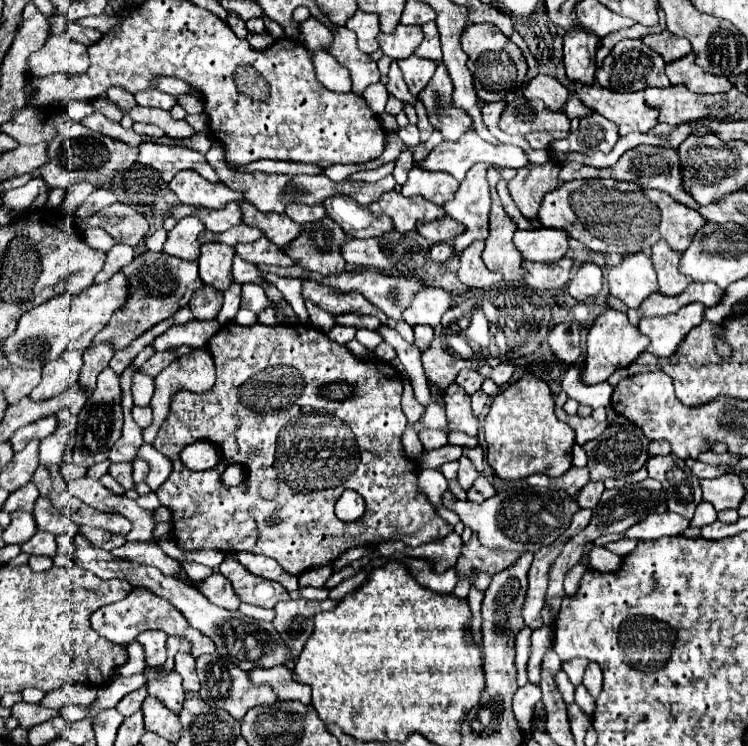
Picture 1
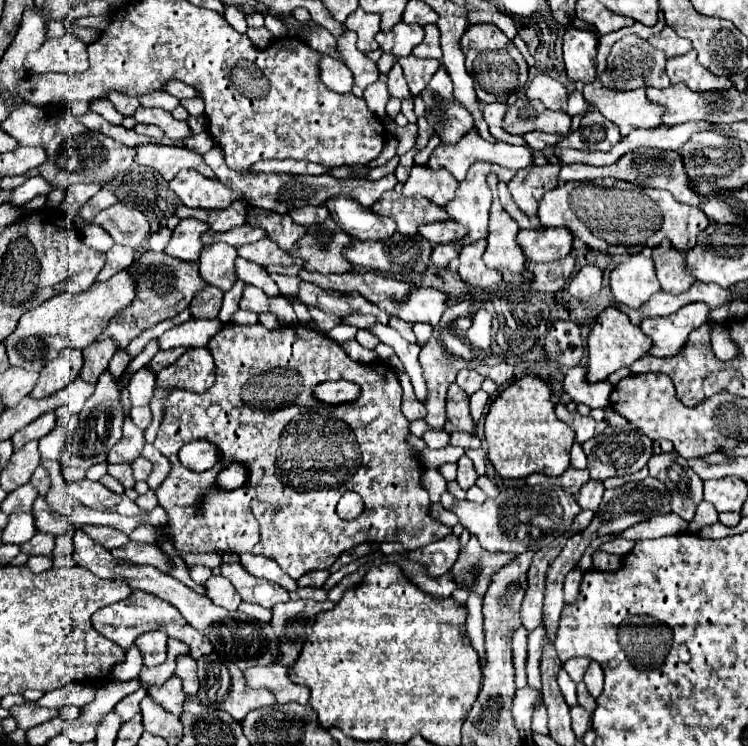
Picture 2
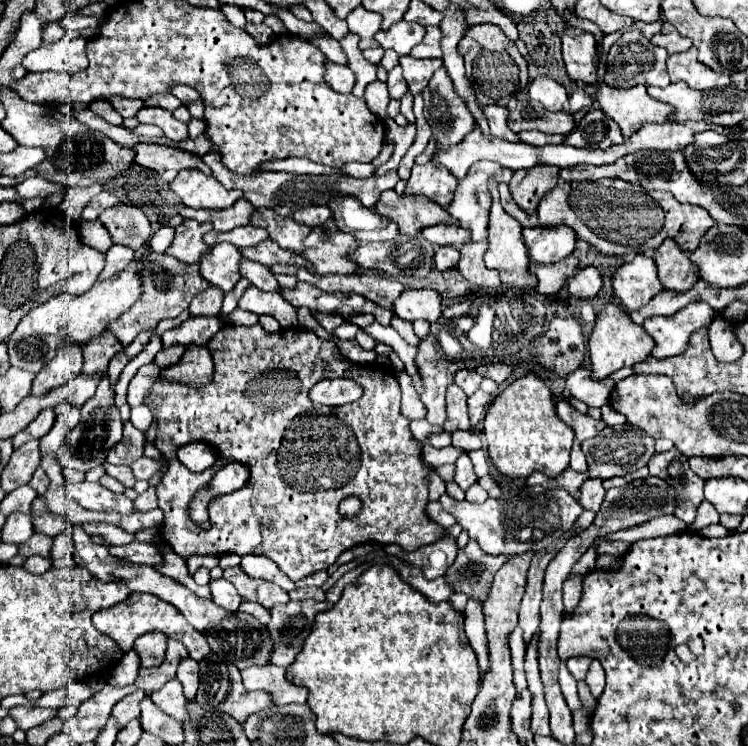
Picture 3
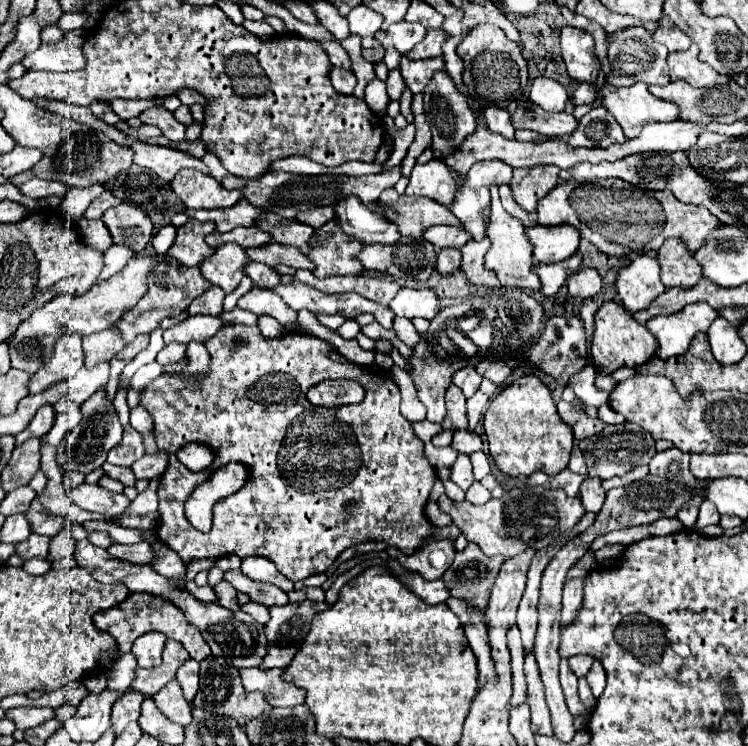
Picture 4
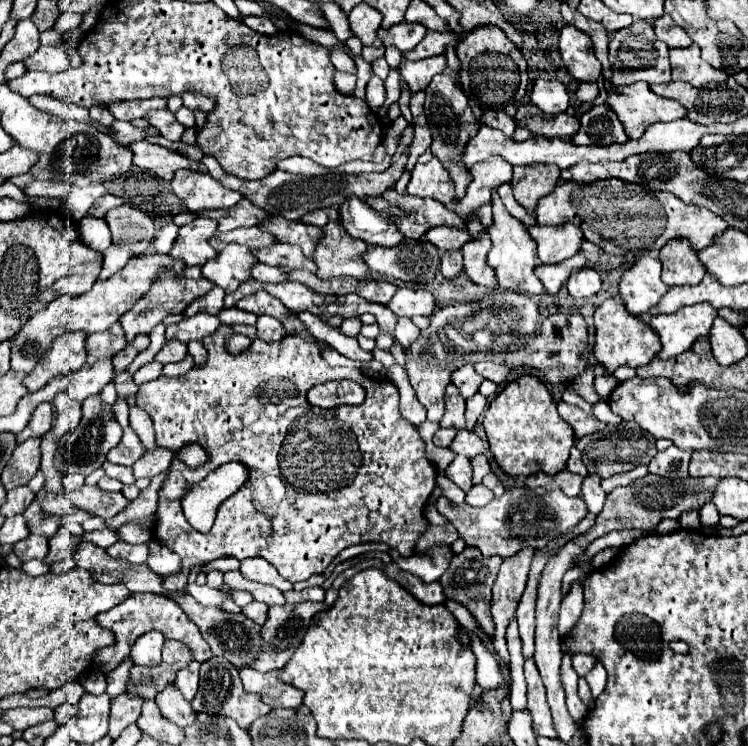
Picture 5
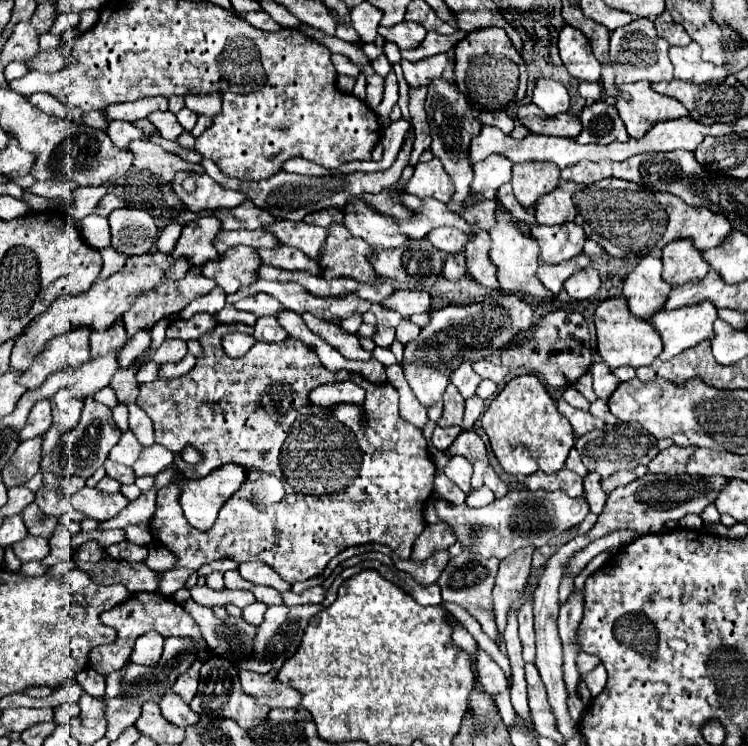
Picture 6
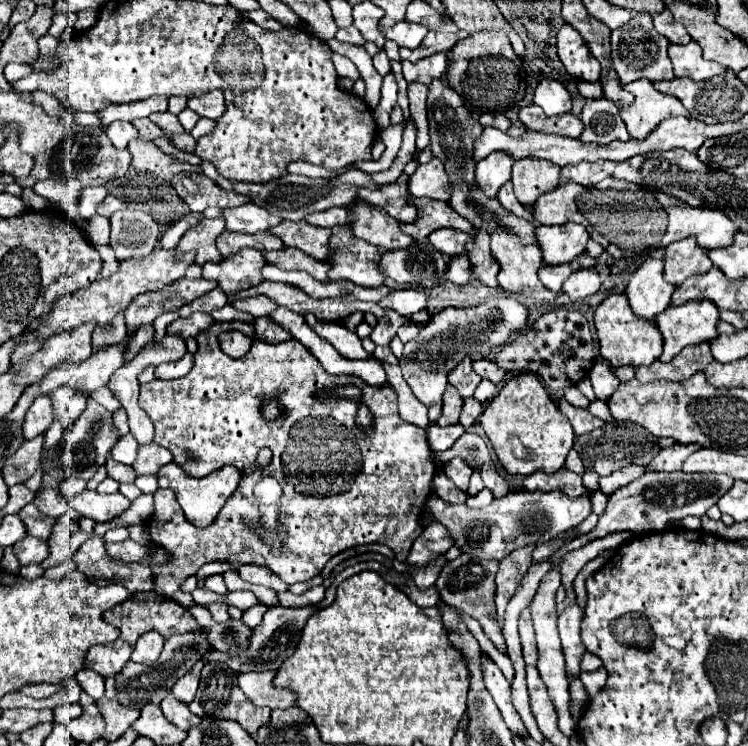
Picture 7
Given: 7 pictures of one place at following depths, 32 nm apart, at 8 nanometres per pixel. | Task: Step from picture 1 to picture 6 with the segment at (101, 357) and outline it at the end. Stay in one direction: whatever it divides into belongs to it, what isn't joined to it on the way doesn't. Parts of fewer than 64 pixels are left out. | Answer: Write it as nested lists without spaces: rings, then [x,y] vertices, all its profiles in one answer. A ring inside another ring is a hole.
[[[116,320],[108,330],[90,334],[90,360],[94,360],[94,356],[118,352],[126,346],[126,342],[128,342],[126,330],[122,328],[122,322]]]

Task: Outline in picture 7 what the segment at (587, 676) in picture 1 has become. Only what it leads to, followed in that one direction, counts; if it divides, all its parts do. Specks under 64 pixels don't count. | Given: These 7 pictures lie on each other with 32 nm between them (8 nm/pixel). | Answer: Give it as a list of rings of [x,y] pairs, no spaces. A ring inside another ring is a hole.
[[[598,668],[598,670],[594,670],[594,672],[582,672],[582,674],[580,674],[580,680],[582,680],[582,684],[586,686],[588,694],[590,694],[590,696],[596,696],[596,694],[604,688],[606,670],[604,670],[604,668]]]

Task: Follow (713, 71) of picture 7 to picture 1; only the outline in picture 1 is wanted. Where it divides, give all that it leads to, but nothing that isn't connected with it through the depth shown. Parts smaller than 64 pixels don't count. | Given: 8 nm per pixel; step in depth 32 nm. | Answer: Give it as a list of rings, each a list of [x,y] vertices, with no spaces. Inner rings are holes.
[[[688,54],[682,60],[666,64],[666,76],[670,84],[684,84],[690,92],[696,92],[696,94],[724,94],[732,88],[726,76],[710,74],[702,70],[694,60],[696,56]]]

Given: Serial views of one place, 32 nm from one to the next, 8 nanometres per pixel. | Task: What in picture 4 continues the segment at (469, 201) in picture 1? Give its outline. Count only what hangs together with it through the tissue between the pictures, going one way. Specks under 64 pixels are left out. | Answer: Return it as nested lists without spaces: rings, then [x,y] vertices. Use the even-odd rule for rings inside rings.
[[[490,160],[490,162],[476,162],[472,168],[470,168],[470,172],[466,174],[466,178],[464,178],[464,182],[460,184],[460,188],[458,188],[458,192],[456,192],[456,198],[454,198],[454,202],[452,202],[452,206],[450,206],[450,212],[462,222],[462,226],[468,230],[468,232],[472,232],[472,236],[476,238],[476,240],[482,240],[482,238],[486,238],[486,214],[484,214],[484,210],[486,208],[490,208],[490,184],[508,184],[512,179],[512,168],[510,166],[506,166],[506,164],[502,164],[502,162],[498,162],[498,160]]]

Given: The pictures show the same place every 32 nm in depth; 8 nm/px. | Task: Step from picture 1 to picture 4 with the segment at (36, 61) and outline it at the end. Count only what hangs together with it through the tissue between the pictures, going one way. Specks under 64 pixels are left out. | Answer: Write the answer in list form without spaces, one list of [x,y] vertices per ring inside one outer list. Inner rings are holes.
[[[72,30],[56,44],[42,44],[38,50],[28,54],[22,60],[22,64],[26,70],[48,70],[48,72],[82,70],[86,66],[82,46],[84,30]]]

